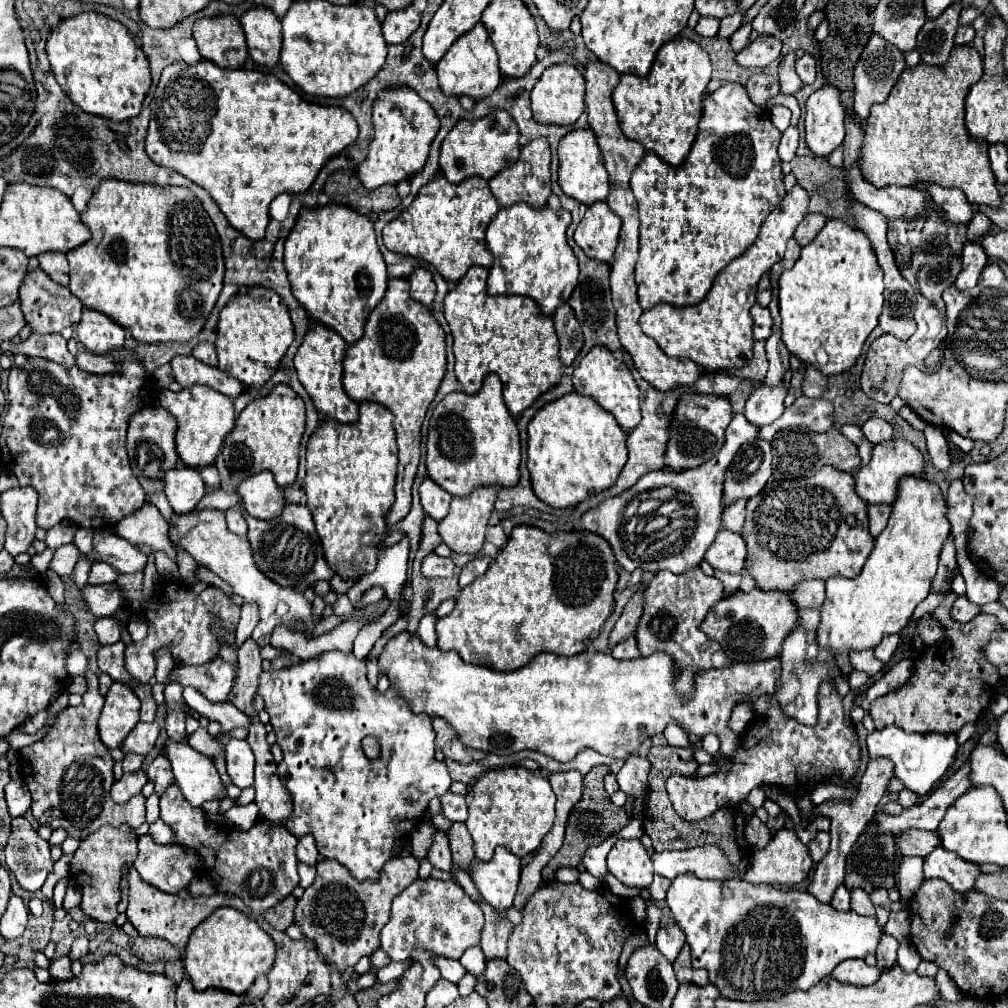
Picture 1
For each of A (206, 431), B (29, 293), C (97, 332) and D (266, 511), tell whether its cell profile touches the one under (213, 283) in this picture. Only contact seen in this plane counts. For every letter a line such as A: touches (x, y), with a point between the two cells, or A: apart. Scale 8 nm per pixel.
A: apart
B: touches (75, 296)
C: touches (108, 317)
D: apart

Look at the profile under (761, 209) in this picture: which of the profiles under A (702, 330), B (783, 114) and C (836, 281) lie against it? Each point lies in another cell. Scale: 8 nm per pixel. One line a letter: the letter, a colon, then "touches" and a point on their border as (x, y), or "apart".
A: touches (721, 269)
B: touches (772, 122)
C: apart

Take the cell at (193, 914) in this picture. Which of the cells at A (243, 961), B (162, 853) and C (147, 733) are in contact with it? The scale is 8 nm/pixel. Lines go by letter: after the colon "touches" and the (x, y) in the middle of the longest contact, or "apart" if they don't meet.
A: touches (212, 913)
B: touches (150, 884)
C: apart

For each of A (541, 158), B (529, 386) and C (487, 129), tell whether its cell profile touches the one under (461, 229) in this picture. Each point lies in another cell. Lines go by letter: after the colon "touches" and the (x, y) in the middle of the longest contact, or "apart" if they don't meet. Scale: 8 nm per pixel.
A: touches (492, 194)
B: touches (468, 270)
C: touches (463, 179)

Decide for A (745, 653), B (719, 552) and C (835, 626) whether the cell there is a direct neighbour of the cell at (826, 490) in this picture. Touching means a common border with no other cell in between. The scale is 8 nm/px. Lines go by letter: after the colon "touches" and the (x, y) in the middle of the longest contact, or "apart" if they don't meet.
A: touches (771, 589)
B: touches (746, 549)
C: touches (860, 570)

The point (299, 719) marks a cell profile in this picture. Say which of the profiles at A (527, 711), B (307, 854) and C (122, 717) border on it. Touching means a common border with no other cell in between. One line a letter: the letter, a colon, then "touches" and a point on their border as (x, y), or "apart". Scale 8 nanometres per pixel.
A: touches (409, 703)
B: touches (313, 840)
C: apart

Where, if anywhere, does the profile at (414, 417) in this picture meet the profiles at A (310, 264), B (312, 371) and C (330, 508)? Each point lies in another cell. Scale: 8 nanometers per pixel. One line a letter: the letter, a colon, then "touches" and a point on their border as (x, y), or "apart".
A: touches (370, 314)
B: touches (342, 380)
C: touches (397, 452)

